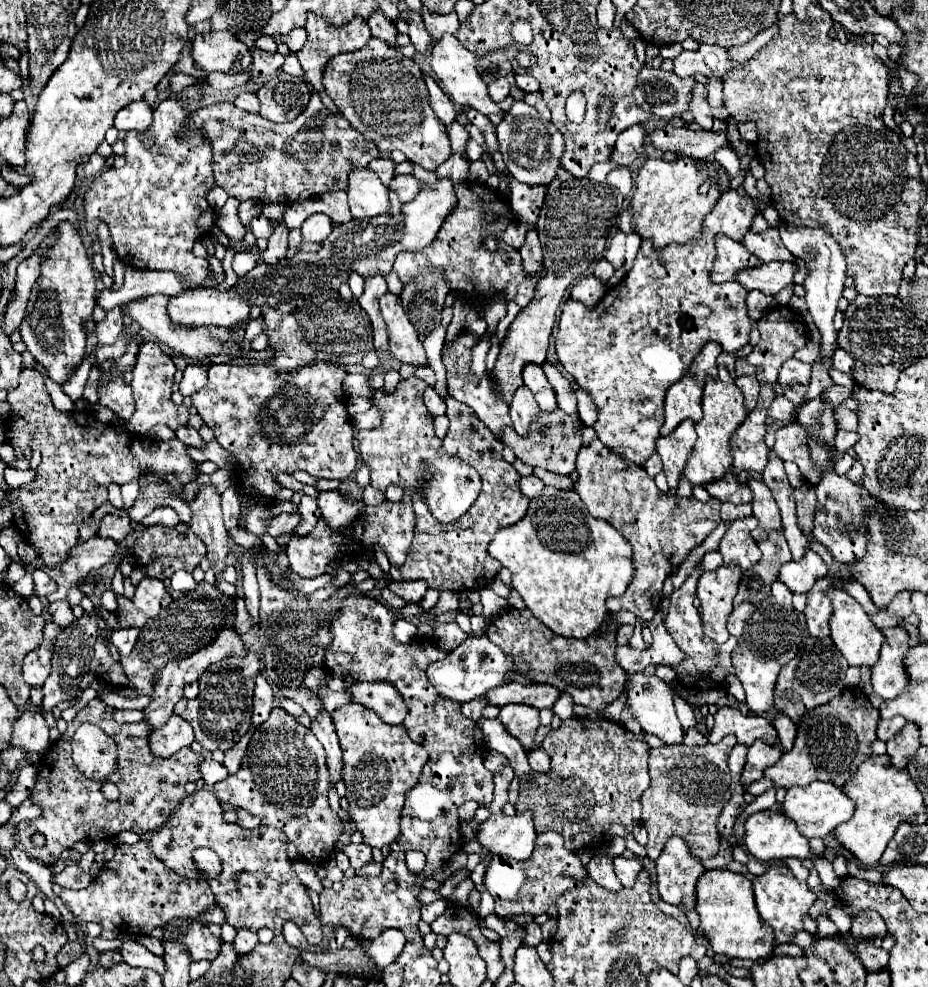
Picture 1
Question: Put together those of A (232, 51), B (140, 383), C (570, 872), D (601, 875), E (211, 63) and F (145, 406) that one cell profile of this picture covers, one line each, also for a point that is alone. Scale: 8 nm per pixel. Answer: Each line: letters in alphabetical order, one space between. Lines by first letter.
A E
B F
C
D

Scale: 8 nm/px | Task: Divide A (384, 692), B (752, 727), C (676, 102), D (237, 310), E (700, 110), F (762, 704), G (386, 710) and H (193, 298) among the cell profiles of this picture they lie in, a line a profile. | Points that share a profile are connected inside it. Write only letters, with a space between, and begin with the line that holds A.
A G
B
C
D H
E
F

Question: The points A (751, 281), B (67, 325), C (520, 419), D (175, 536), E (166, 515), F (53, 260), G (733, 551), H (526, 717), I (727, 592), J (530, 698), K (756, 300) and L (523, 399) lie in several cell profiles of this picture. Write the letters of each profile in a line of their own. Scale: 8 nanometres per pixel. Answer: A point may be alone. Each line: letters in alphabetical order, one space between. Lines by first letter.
A
B F
C L
D
E
G
H
I
J
K

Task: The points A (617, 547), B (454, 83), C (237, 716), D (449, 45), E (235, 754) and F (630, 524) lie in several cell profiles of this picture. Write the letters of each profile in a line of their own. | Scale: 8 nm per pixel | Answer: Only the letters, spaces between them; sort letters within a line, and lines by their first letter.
A
B D
C
E
F

